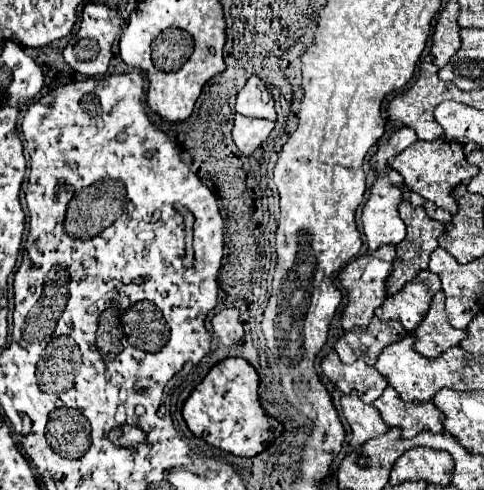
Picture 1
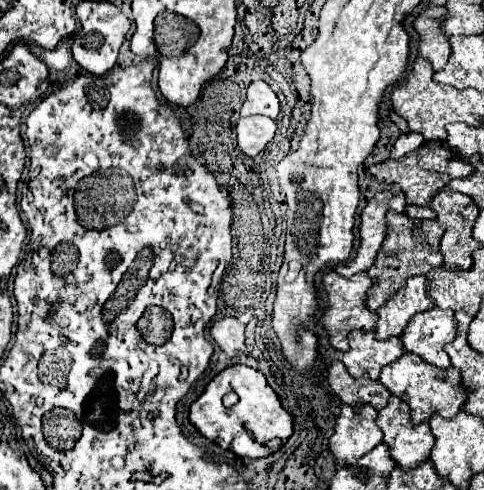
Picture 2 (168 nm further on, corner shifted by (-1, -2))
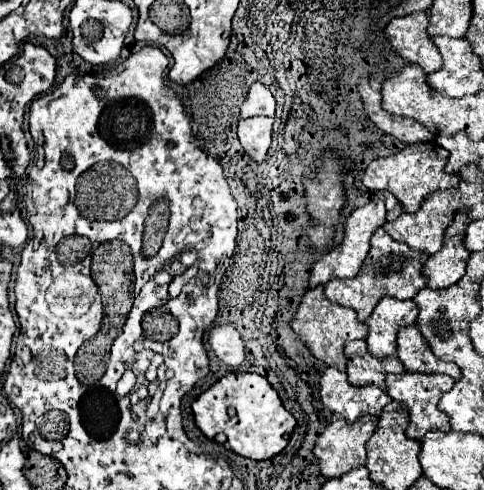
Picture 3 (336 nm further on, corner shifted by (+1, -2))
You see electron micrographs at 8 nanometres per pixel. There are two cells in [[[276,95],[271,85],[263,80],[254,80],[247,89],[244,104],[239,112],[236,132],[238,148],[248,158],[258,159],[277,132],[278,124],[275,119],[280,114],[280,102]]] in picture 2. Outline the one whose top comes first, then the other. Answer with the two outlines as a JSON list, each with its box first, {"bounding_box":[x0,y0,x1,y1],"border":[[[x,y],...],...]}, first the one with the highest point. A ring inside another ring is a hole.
[{"bounding_box":[239,80,280,119],"border":[[[254,80],[247,89],[239,116],[264,115],[276,119],[280,114],[280,102],[276,95],[267,81]]]},{"bounding_box":[237,115,277,159],"border":[[[264,115],[241,116],[237,121],[237,144],[248,158],[258,159],[277,132],[275,119]]]}]

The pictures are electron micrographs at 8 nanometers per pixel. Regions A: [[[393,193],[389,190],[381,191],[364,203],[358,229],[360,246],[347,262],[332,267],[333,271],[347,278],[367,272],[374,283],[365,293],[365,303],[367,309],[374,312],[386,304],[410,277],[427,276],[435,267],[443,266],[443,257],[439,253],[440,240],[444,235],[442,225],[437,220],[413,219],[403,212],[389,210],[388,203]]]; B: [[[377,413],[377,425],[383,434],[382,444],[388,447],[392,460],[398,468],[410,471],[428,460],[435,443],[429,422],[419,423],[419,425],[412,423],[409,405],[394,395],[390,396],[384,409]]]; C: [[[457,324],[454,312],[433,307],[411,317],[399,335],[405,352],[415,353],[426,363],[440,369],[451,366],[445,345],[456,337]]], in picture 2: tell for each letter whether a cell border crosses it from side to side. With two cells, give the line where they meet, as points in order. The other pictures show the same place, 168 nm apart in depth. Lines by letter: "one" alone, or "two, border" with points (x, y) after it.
A: two, border (389, 210), (385, 215), (384, 238), (367, 271)
B: one
C: one

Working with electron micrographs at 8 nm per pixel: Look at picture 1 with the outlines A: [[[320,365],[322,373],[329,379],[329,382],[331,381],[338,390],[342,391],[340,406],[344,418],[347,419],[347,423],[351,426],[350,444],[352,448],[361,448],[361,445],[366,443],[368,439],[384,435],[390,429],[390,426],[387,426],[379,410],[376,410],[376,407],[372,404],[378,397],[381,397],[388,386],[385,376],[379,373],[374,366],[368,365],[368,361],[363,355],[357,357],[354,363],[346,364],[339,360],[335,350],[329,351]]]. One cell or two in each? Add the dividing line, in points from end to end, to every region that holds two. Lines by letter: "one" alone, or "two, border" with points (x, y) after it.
A: two, border (342, 394), (353, 390), (365, 402), (371, 404)

